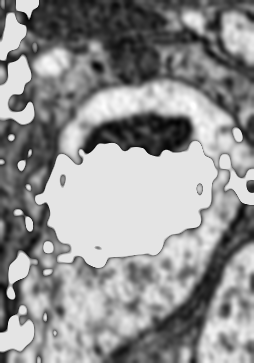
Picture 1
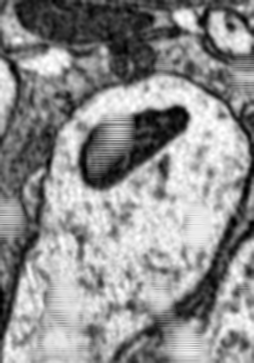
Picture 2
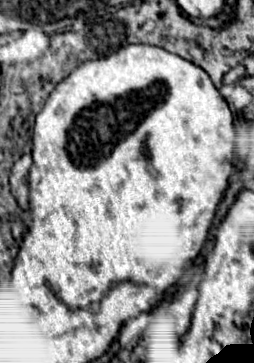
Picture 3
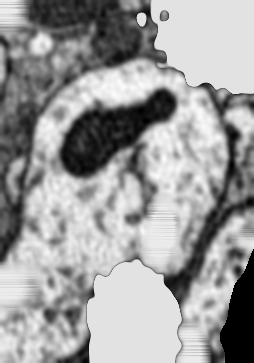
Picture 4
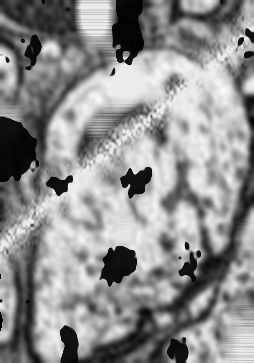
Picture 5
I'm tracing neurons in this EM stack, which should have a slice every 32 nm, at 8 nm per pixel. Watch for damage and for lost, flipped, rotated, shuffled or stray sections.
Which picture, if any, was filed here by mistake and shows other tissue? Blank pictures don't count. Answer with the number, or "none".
none

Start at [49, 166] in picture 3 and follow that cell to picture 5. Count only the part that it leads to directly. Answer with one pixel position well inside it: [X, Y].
[162, 133]

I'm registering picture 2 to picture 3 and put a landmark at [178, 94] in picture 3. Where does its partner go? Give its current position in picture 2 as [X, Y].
[196, 121]

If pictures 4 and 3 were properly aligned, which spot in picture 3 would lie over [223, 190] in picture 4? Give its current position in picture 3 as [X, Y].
[229, 167]

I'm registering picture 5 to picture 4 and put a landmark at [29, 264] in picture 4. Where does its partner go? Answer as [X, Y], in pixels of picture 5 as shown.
[64, 254]

